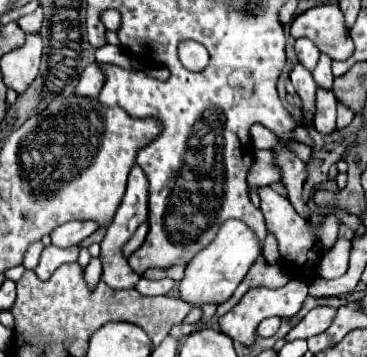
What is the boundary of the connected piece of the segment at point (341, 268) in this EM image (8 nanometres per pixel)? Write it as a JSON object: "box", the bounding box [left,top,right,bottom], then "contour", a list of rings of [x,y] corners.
{"box":[317,239,351,279],"contour":[[[339,239],[333,245],[333,249],[321,259],[321,273],[317,273],[317,277],[321,279],[341,277],[349,267],[349,251],[351,251],[351,241]]]}

